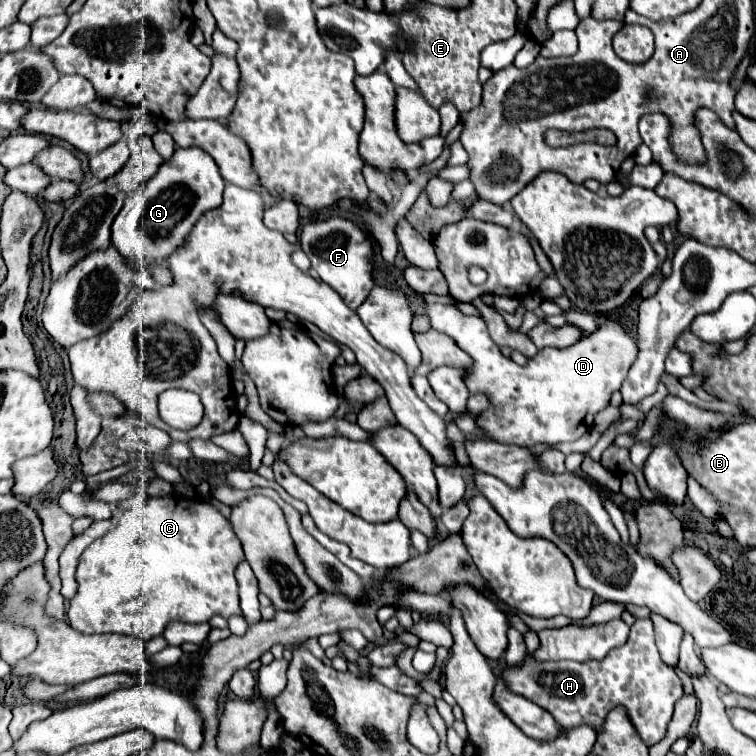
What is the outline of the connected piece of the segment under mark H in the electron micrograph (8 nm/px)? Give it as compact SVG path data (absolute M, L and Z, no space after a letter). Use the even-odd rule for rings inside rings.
M651 618L635 620L629 640L623 646L613 648L601 662L553 662L525 656L523 664L519 666L509 666L503 662L499 674L501 680L507 684L507 690L537 702L539 706L549 710L555 720L565 728L589 724L599 730L605 716L615 706L625 706L633 726L647 746L657 744L665 736L667 724L673 716L673 706L683 696L679 676L673 668L663 664L659 656Z

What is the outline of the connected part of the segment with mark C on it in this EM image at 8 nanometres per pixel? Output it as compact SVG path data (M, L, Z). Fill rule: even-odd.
M139 492L127 500L119 500L117 502L117 518L113 522L113 528L93 540L85 552L81 554L81 560L79 560L79 568L77 568L77 582L79 582L79 588L77 588L77 594L71 598L69 602L69 610L67 610L67 618L69 618L69 624L77 631L84 634L105 634L105 632L117 632L117 634L125 634L125 636L133 636L133 638L139 638L143 642L149 642L151 638L155 636L161 636L167 622L171 620L181 620L181 622L207 622L213 614L221 614L223 618L229 618L231 614L237 614L239 612L239 594L237 594L237 580L233 576L235 572L235 564L243 558L243 552L241 552L241 542L233 536L233 530L229 528L227 520L223 518L223 514L219 514L213 506L207 504L207 498L199 498L199 500L193 500L193 498L183 498L183 496L149 496L145 492Z

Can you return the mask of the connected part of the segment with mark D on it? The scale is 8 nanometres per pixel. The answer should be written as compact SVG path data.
M429 304L425 314L431 318L431 328L451 336L473 358L467 376L469 390L473 394L485 392L491 398L491 406L481 412L477 424L491 440L501 444L575 442L593 426L595 414L607 406L611 394L621 388L627 370L639 354L633 326L605 320L593 334L583 336L573 346L561 350L543 348L527 366L517 366L499 352L481 316L463 316L459 308L445 304Z

